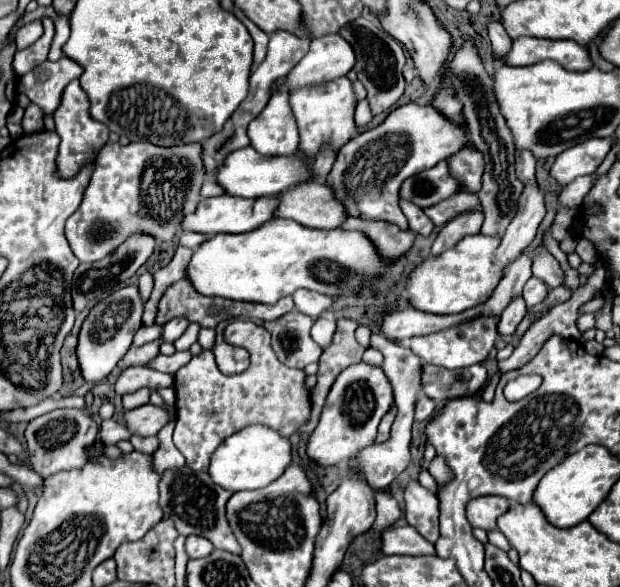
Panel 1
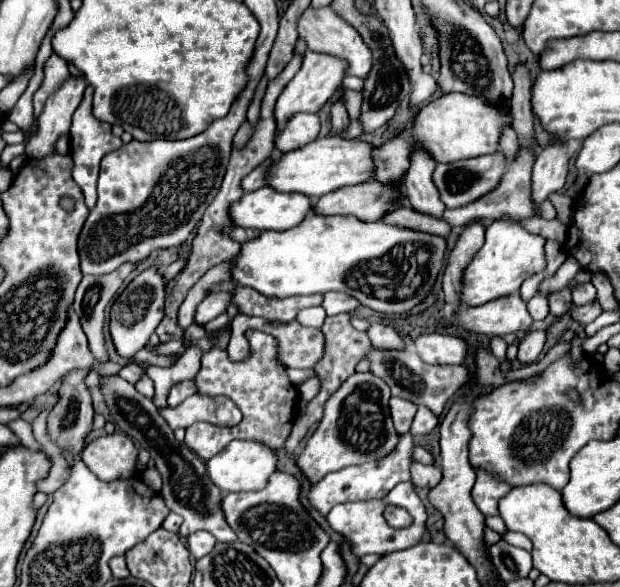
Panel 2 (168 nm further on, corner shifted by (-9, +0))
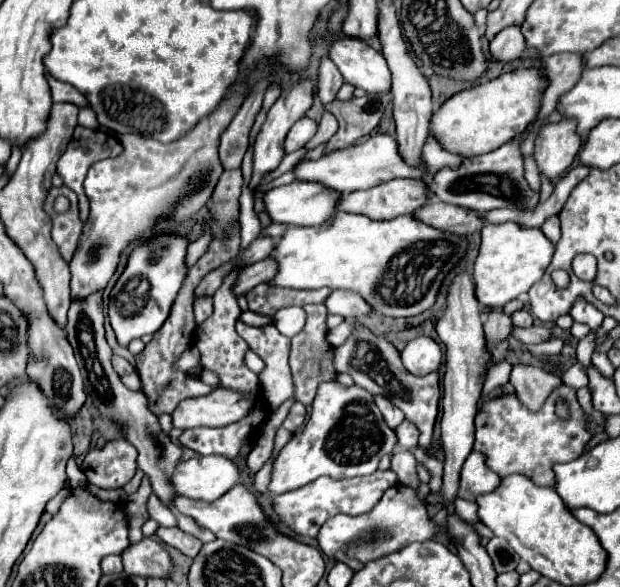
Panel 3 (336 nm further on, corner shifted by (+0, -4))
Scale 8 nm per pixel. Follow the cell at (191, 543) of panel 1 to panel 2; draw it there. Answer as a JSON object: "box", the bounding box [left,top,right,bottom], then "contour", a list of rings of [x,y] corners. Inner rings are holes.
{"box":[187,531,217,559],"contour":[[[197,531],[197,533],[187,537],[187,549],[191,551],[191,555],[195,559],[201,559],[203,555],[209,555],[209,551],[213,551],[215,545],[217,545],[217,539],[207,531]]]}

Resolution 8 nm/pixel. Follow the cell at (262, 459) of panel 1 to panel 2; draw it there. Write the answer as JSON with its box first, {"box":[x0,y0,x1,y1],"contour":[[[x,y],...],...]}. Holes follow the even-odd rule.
{"box":[207,441,277,491],"contour":[[[231,441],[219,455],[207,461],[209,477],[221,491],[259,491],[267,487],[269,475],[277,471],[277,453],[275,449],[259,443],[259,441]]]}

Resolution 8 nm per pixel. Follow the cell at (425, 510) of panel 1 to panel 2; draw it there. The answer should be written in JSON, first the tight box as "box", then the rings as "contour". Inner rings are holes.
{"box":[411,463,441,489],"contour":[[[413,463],[411,467],[411,483],[423,489],[433,489],[437,487],[441,481],[441,471],[437,467],[429,467],[429,465],[421,465],[421,463]]]}

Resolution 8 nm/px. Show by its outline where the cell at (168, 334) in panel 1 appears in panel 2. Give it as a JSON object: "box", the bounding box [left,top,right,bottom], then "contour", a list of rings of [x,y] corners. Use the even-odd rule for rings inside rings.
{"box":[195,293,229,325],"contour":[[[221,293],[221,295],[207,295],[195,311],[195,325],[203,325],[211,319],[215,319],[217,315],[225,313],[229,307],[229,295]]]}

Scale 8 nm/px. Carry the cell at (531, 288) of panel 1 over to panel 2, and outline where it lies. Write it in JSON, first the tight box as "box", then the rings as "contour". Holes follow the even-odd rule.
{"box":[527,293,549,321],"contour":[[[537,293],[535,297],[531,297],[529,303],[527,303],[527,309],[529,309],[529,313],[531,313],[531,317],[533,317],[535,321],[545,319],[545,317],[549,315],[549,301],[547,301],[547,293]]]}

